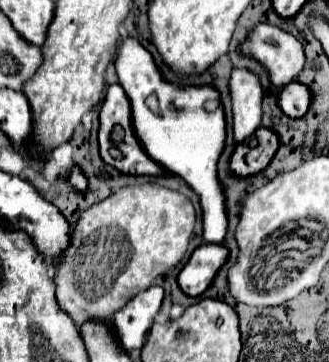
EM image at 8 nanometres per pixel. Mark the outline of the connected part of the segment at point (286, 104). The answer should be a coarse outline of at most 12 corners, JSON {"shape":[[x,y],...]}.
{"shape":[[297,81],[277,95],[277,107],[293,119],[309,109],[309,89]]}

